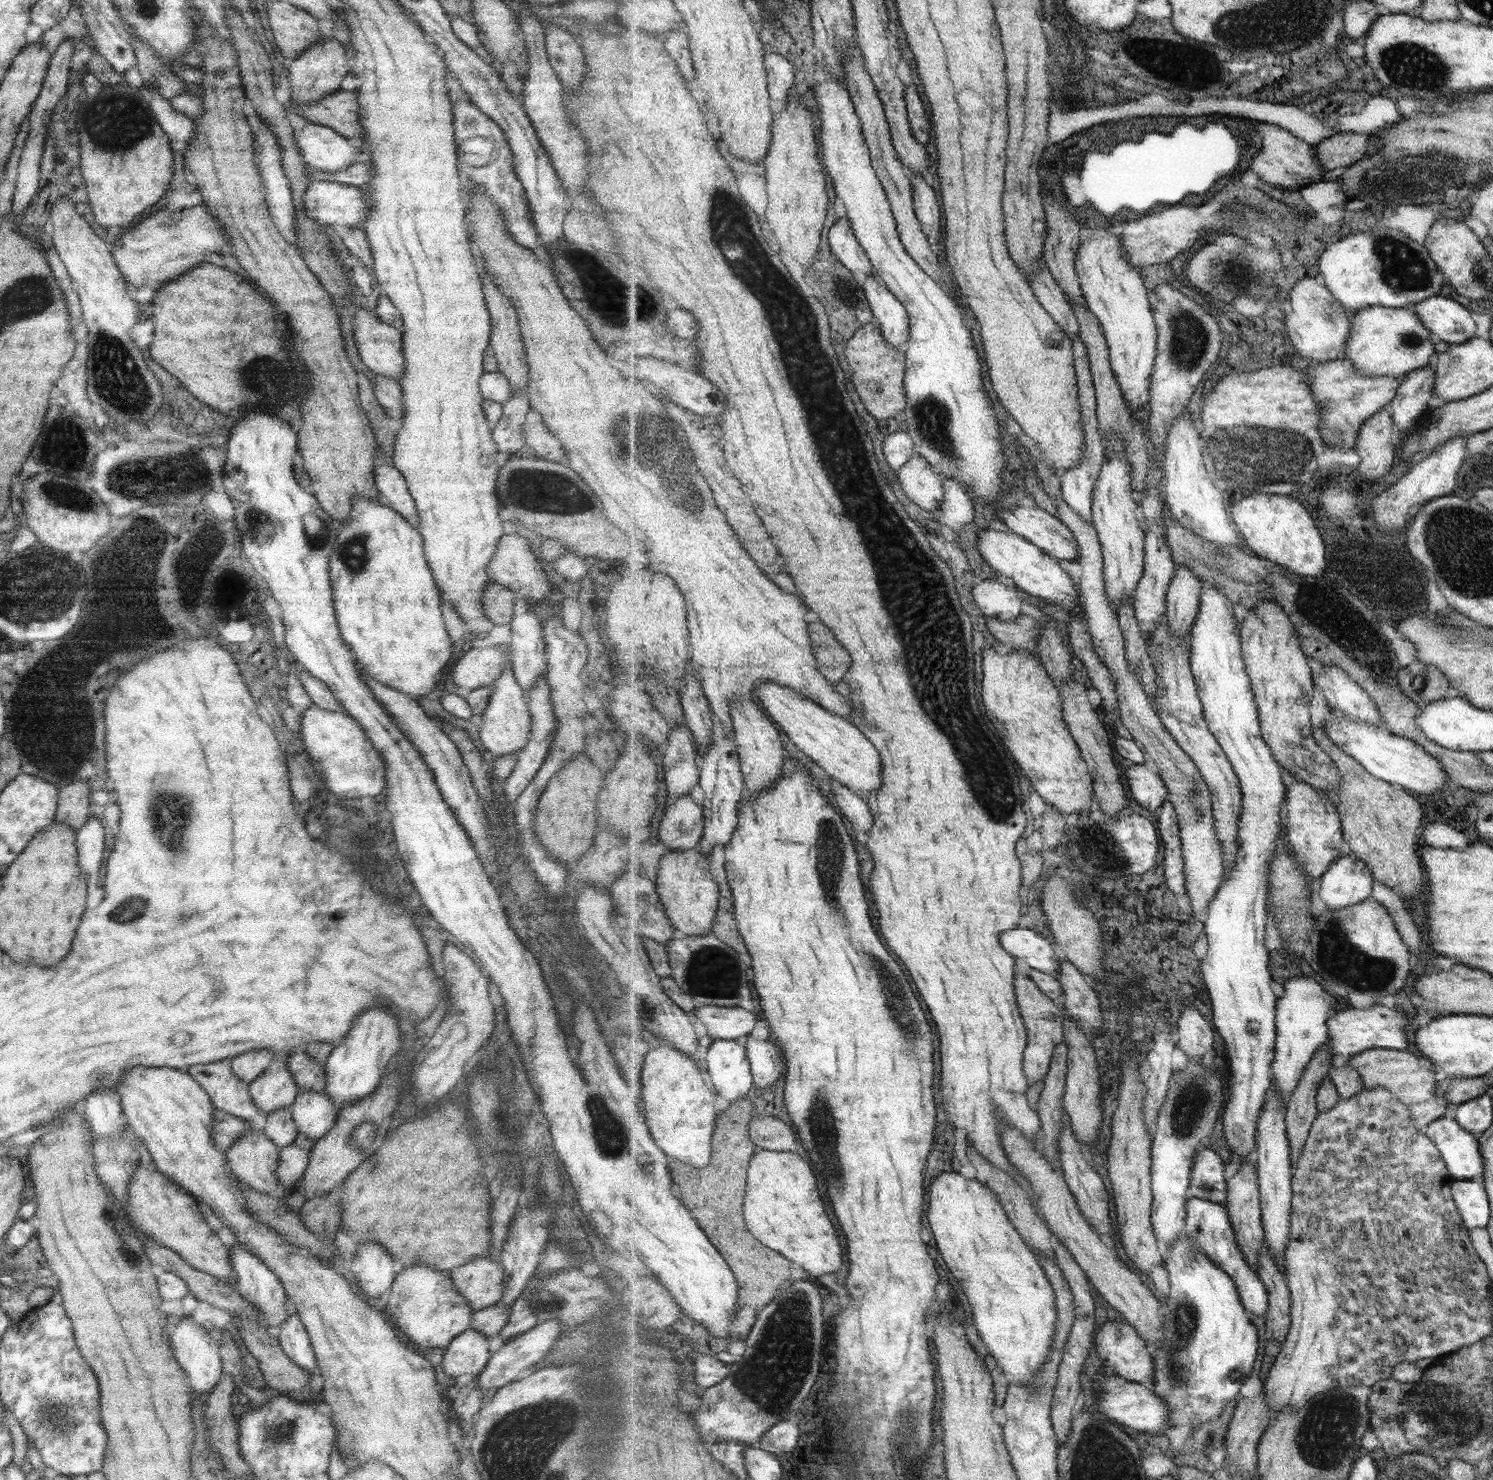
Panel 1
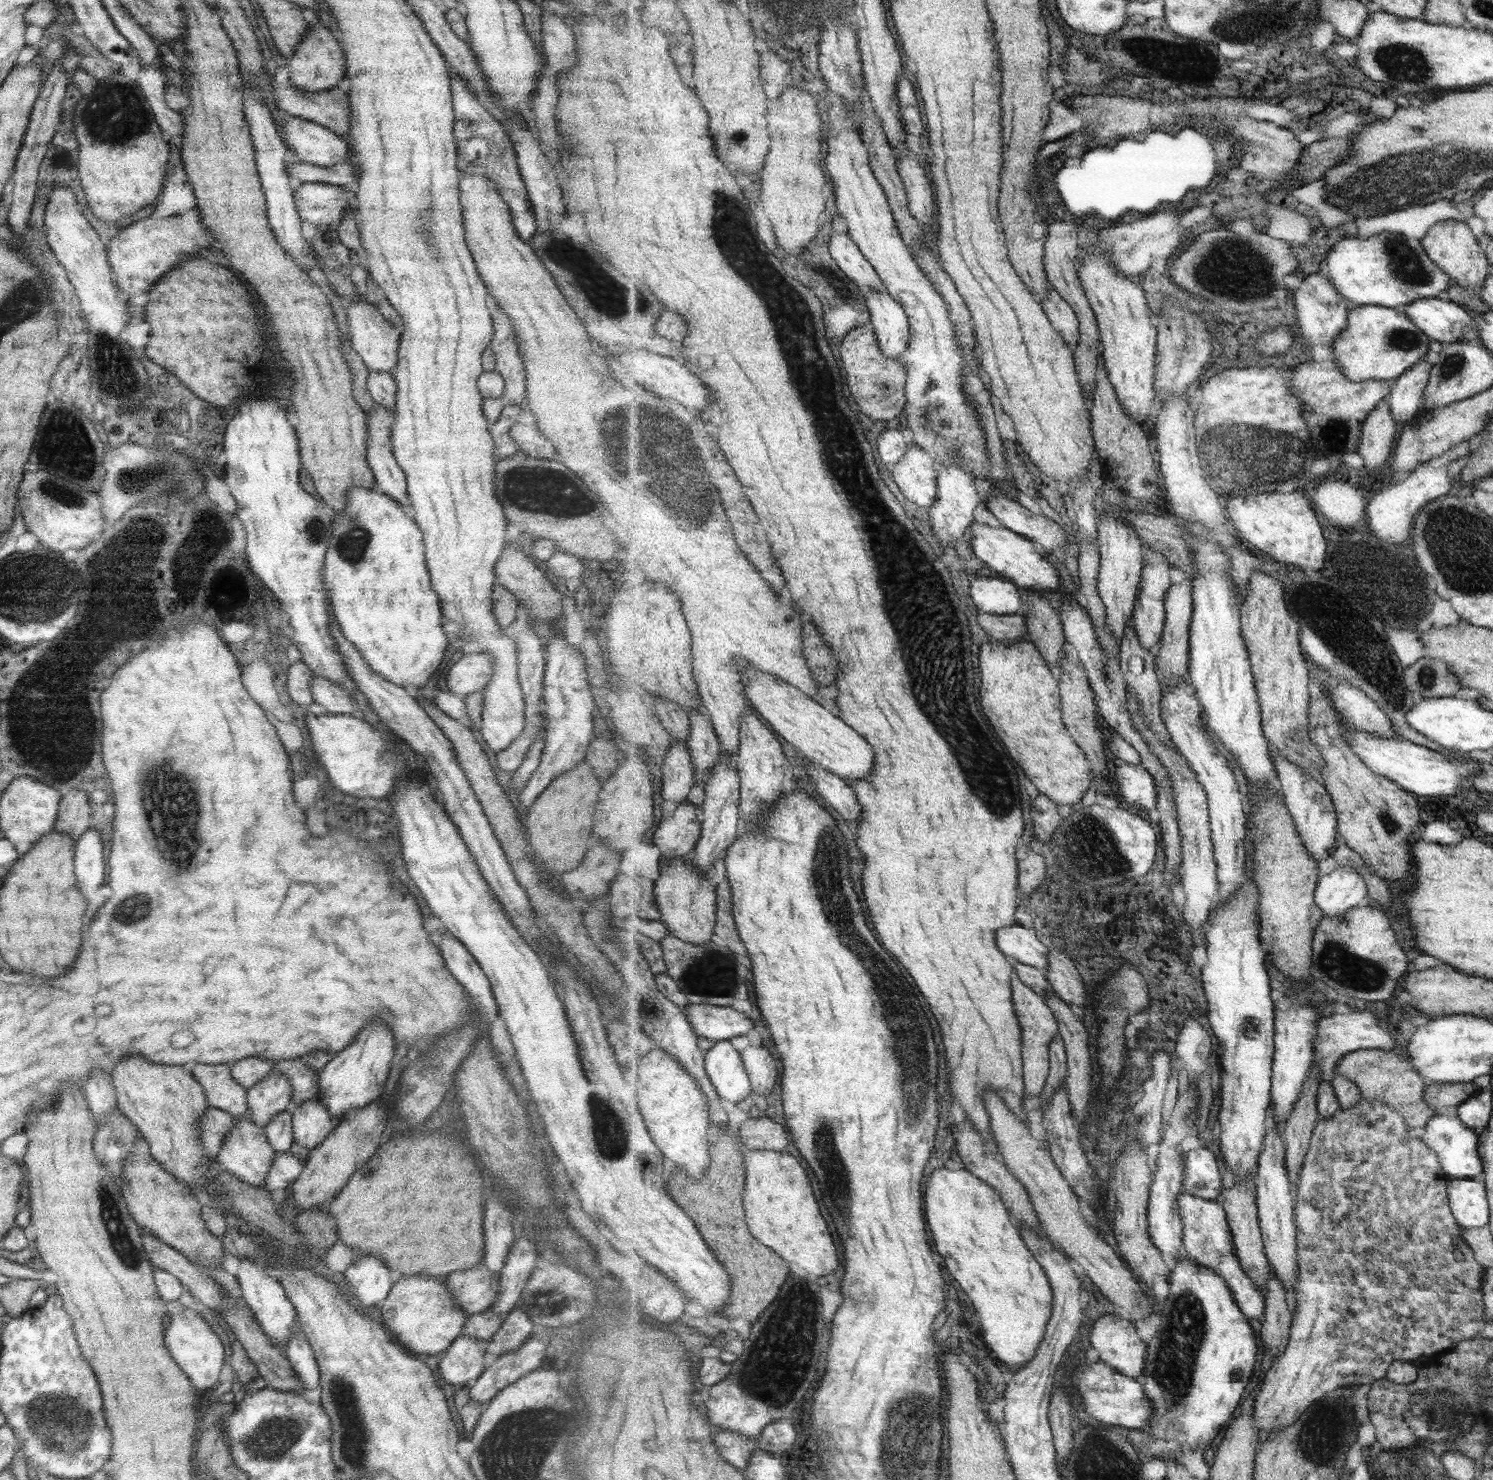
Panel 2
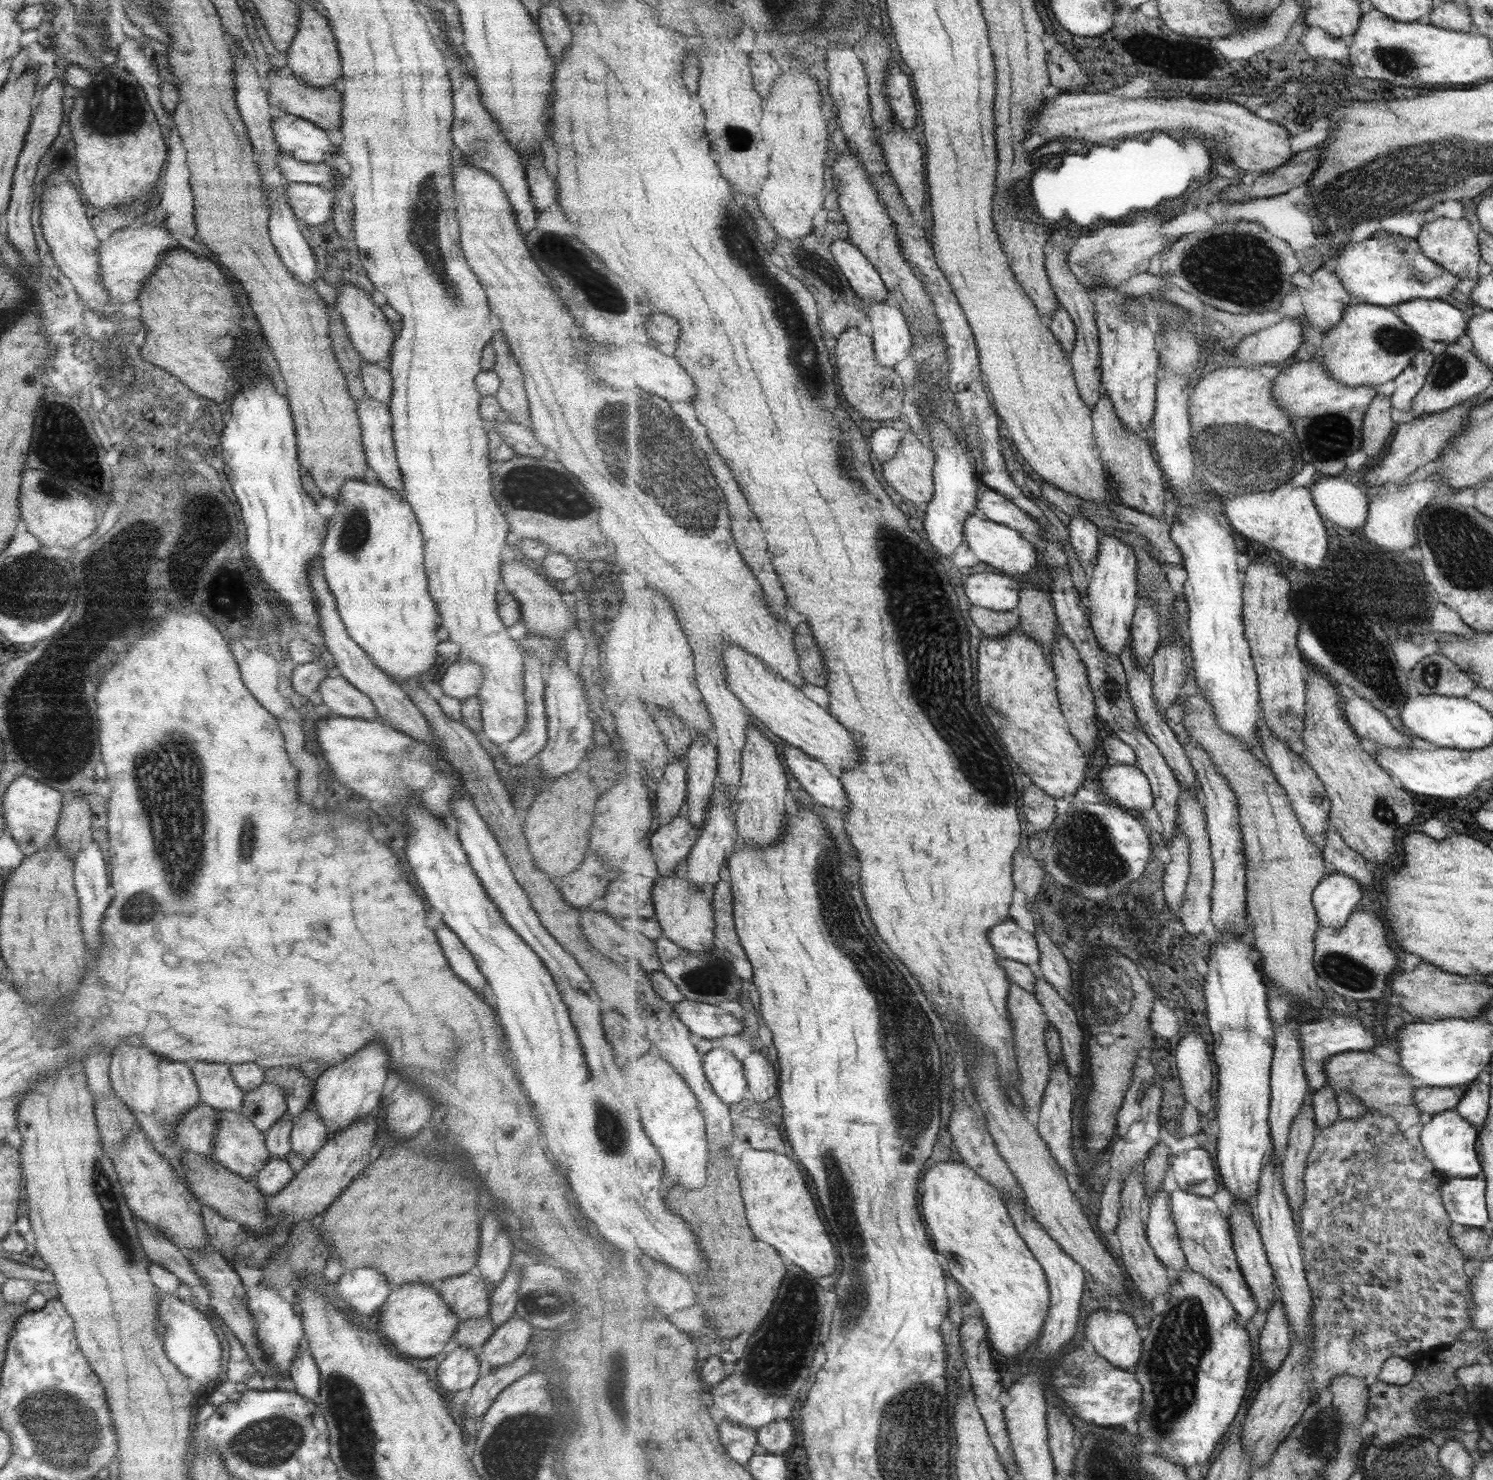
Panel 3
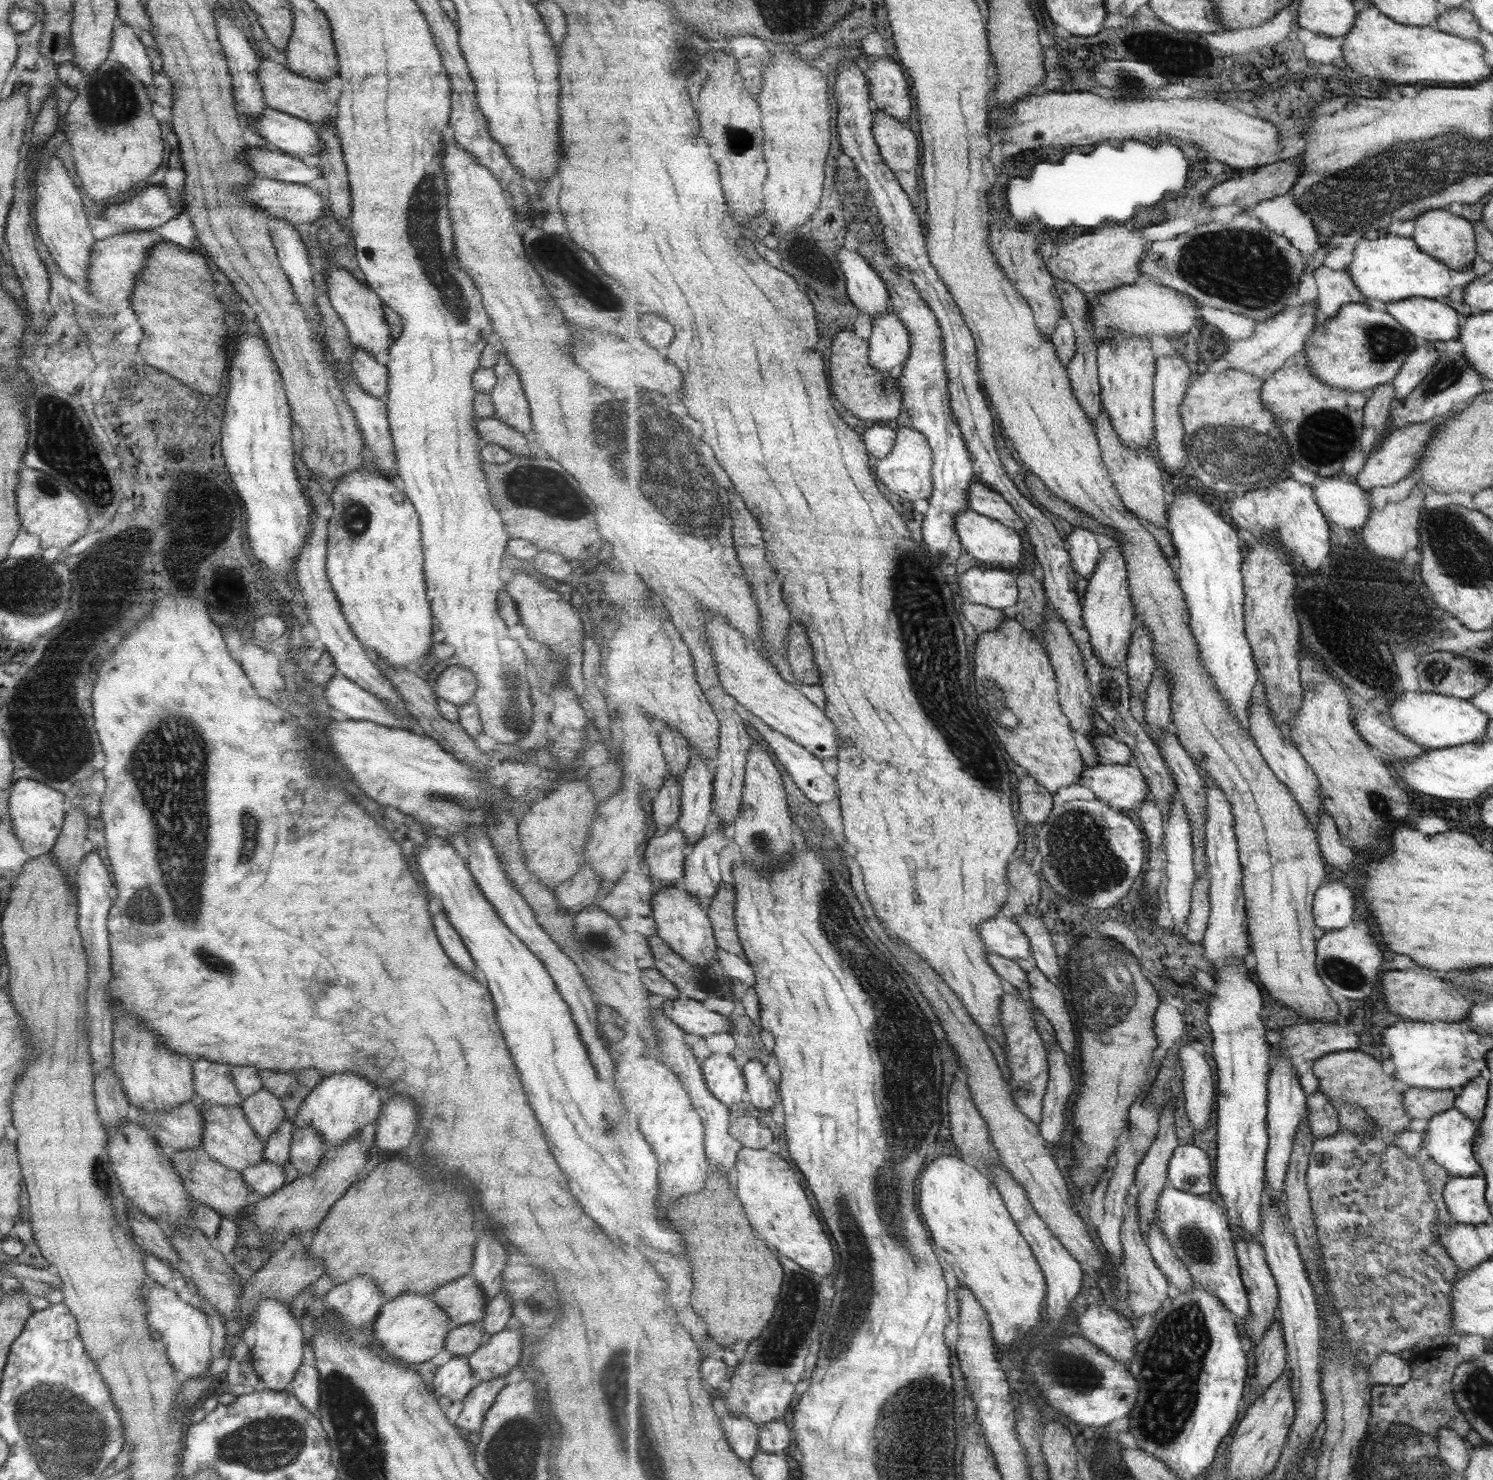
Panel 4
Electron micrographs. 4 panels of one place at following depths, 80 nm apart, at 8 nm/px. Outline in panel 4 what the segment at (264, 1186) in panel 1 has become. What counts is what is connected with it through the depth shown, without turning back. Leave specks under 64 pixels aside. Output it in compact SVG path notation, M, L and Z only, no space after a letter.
M193 1095L190 1102L198 1106L200 1110L202 1116L200 1148L205 1151L205 1154L211 1160L238 1173L243 1169L248 1169L250 1166L263 1162L263 1144L251 1130L239 1105L214 1105L213 1103L203 1102L201 1098L197 1098L195 1095Z

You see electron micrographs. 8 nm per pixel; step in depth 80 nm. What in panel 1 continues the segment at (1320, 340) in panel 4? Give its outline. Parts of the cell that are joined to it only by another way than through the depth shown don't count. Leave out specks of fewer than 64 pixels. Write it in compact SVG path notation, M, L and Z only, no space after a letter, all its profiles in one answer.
M1372 306L1351 316L1352 331L1346 342L1344 358L1353 361L1359 374L1365 376L1406 377L1429 364L1435 344L1431 342L1431 331L1421 322L1412 307L1405 309Z

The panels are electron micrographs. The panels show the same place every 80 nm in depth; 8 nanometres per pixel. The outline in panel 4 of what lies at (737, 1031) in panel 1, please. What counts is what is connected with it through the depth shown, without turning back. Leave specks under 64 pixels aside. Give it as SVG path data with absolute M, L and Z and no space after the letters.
M683 997L681 999L662 1000L665 1015L679 1025L685 1033L699 1037L709 1034L729 1033L731 1024L727 1017L708 1010L699 999Z

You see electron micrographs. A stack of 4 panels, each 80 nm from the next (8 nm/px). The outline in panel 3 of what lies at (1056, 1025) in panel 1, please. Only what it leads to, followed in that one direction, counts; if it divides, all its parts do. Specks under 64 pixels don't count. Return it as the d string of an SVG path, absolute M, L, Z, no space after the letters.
M1012 983L1010 990L1008 1011L1011 1015L1011 1023L1013 1023L1017 1062L1020 1068L1020 1084L1017 1086L1017 1091L1026 1105L1025 1110L1039 1113L1053 1067L1052 1058L1045 1042L1045 1032L1049 1026L1053 1025L1034 992L1029 992L1015 983Z

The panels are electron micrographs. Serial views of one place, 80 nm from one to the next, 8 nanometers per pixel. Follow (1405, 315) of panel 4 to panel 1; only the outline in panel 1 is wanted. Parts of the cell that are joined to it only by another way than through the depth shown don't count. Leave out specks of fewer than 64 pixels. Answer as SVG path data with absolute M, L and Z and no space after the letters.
M1441 294L1412 306L1421 322L1448 344L1471 340L1477 332L1473 312L1449 296Z

